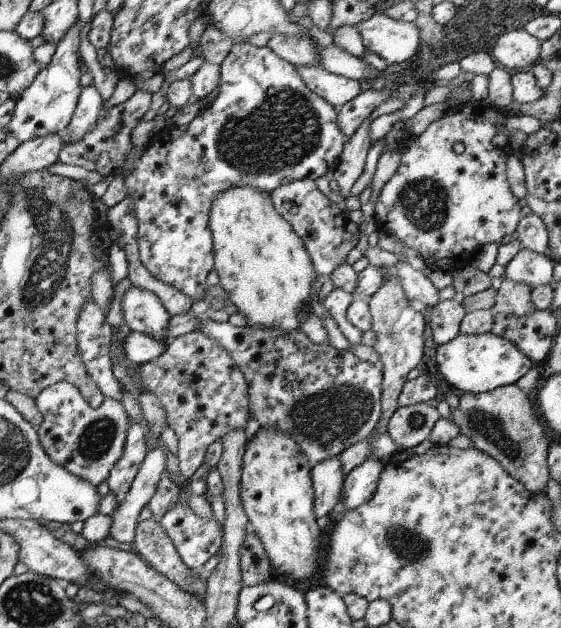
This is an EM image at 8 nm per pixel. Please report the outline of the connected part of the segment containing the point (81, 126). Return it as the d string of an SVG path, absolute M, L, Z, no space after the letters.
M94 85L82 89L78 108L74 112L74 120L71 121L71 124L63 133L70 136L67 145L73 145L73 143L79 142L87 135L93 124L101 116L103 103L103 99Z

